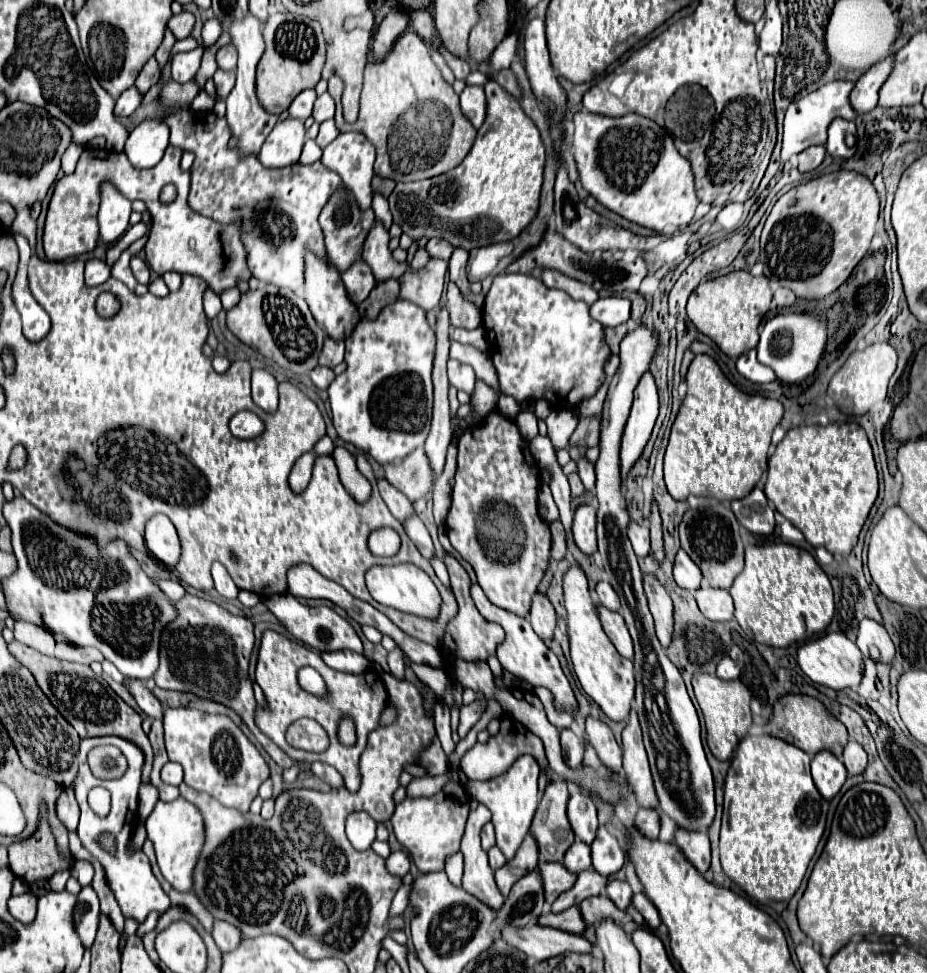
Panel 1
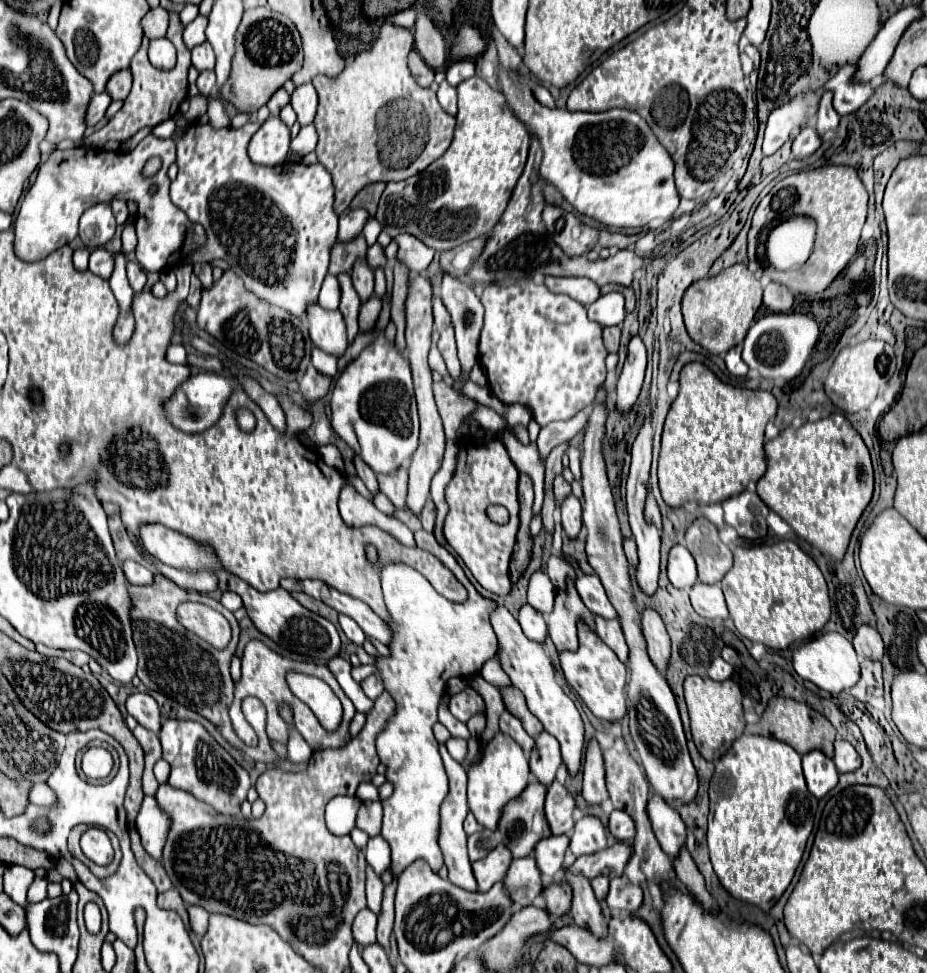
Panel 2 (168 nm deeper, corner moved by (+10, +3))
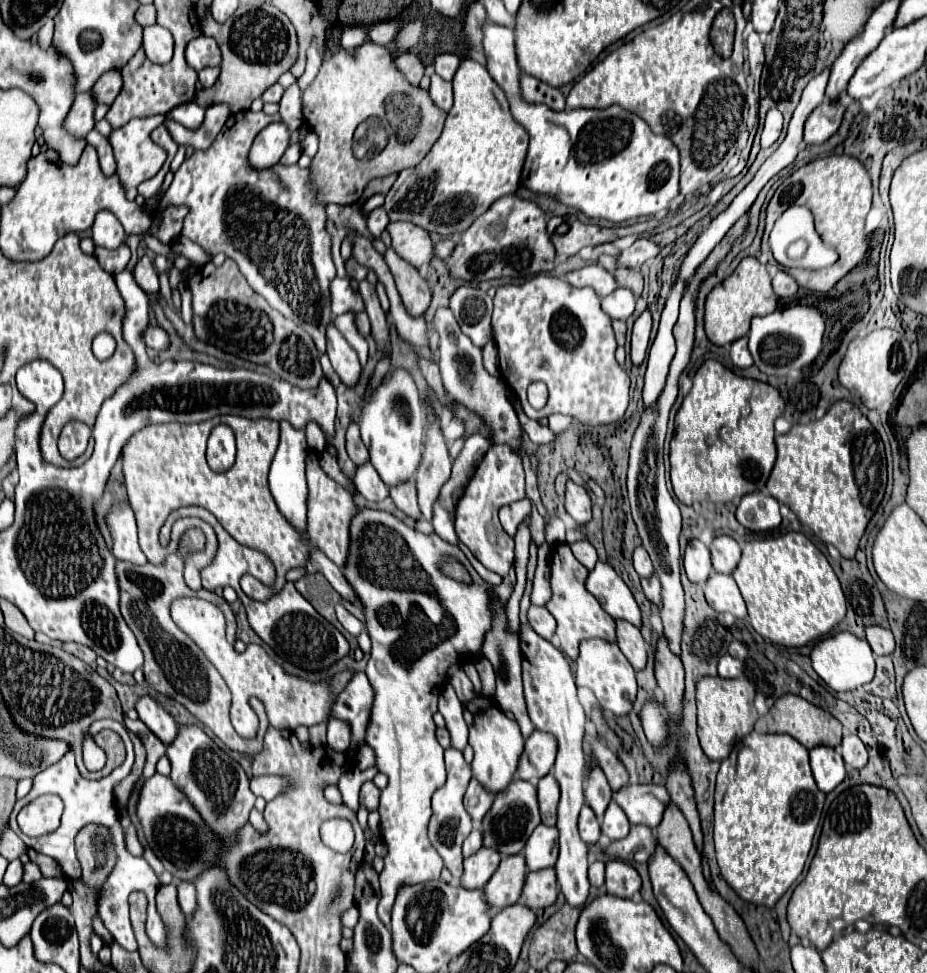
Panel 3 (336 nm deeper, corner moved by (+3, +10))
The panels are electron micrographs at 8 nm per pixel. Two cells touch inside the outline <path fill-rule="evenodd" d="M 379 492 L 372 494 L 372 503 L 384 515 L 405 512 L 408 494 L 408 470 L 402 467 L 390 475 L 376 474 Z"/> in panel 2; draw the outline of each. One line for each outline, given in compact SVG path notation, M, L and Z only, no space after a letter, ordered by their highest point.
M402 467L390 475L376 474L379 492L391 501L398 512L405 512L408 494L408 470Z
M381 492L372 494L372 503L375 505L377 510L384 513L384 515L394 516L398 513L391 501L388 501L388 497L383 496Z

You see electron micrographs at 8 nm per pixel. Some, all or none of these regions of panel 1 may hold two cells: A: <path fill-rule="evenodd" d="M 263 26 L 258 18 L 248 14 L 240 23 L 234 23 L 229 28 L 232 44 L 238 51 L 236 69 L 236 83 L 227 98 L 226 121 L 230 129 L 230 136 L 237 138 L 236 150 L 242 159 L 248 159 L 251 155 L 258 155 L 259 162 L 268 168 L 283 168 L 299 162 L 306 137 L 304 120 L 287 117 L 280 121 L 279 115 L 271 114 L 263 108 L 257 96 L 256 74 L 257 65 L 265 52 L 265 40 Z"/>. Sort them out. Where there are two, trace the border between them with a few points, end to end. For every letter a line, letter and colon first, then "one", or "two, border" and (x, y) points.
A: two, border (279, 120), (262, 142), (258, 154)

